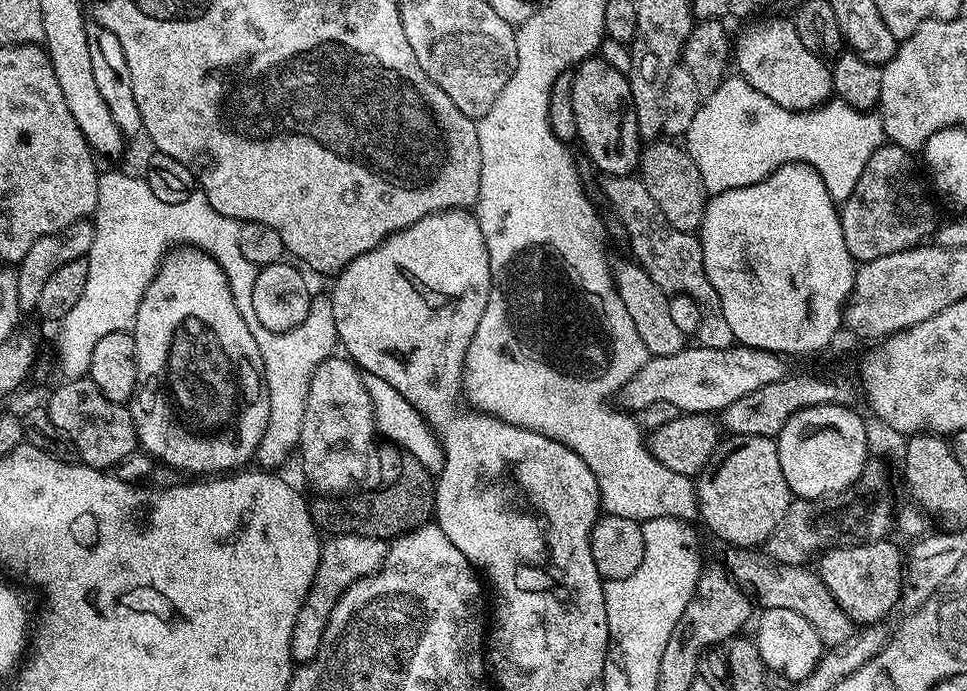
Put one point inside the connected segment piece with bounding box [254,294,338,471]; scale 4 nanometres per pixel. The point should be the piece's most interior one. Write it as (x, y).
(289, 359)

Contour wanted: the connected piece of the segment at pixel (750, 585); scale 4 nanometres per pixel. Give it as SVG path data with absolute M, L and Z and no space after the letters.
M733 547L732 552L728 556L727 571L733 580L749 593L751 599L755 601L761 609L781 608L782 610L790 610L792 614L802 614L802 618L806 618L806 622L810 626L814 626L817 641L828 650L835 650L848 643L854 635L854 625L849 616L844 613L842 606L838 606L838 602L834 602L834 598L830 594L830 590L826 590L826 586L822 582L820 575L808 566L797 566L794 564L778 564L775 560L767 555L761 554L759 551L749 550L746 548Z

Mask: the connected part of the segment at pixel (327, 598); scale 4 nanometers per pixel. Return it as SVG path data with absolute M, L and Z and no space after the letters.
M342 534L330 536L323 541L320 549L318 570L314 574L314 582L302 602L302 610L298 610L298 618L294 622L292 635L292 659L297 665L308 664L318 654L322 634L326 630L326 622L342 594L354 582L372 576L384 564L388 556L388 544L378 538L359 536L358 534Z

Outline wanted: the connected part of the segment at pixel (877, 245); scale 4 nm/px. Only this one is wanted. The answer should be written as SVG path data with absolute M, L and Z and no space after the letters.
M885 142L866 162L866 170L862 170L862 178L858 178L858 186L854 186L850 198L839 205L842 238L846 238L846 250L850 250L853 260L886 258L886 254L923 245L927 241L924 239L935 233L936 204L928 197L929 189L922 176L920 181L912 156L909 149Z

